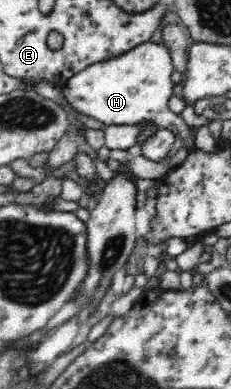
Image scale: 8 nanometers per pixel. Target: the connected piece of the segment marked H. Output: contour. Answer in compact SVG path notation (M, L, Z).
M145 42L110 58L90 63L63 83L62 97L74 112L109 125L153 123L170 130L181 138L183 148L192 152L201 127L187 125L183 119L168 110L167 100L173 95L171 81L173 64L167 49L158 43Z

